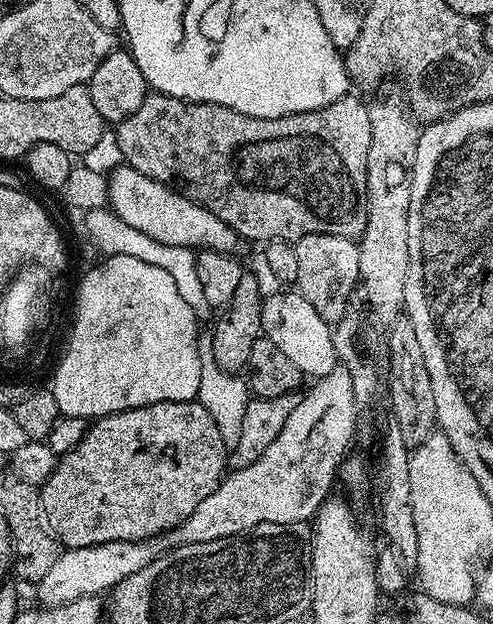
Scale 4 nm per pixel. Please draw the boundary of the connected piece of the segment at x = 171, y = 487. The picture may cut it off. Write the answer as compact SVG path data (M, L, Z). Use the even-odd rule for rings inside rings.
M197 399L181 400L180 402L160 402L149 404L143 408L133 408L127 412L114 412L111 416L97 417L87 427L80 446L76 446L71 452L61 453L57 467L46 483L41 485L44 510L50 519L52 530L58 536L58 543L63 549L83 548L84 546L96 546L104 542L124 542L125 540L148 540L152 536L161 536L162 533L183 524L192 514L204 498L215 492L228 472L228 445L220 430L216 430L216 422L212 422L212 414L204 410Z

